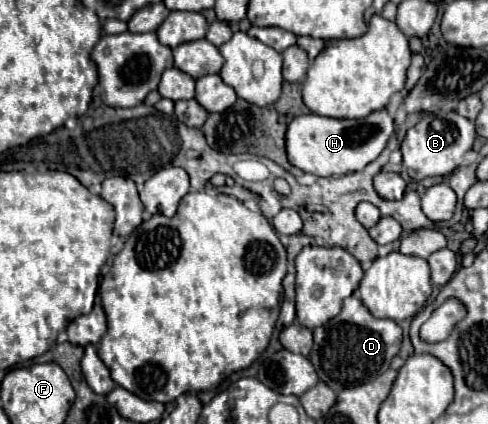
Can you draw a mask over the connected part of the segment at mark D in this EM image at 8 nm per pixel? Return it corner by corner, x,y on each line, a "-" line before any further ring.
356,295
344,299
342,311
328,323
314,329
314,347
308,355
320,381
336,393
368,383
390,369
392,357
400,351
402,329
392,319
376,319

